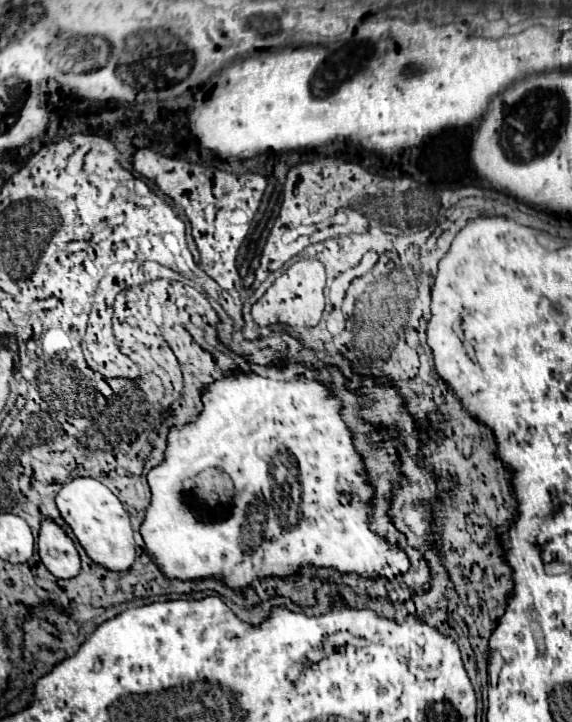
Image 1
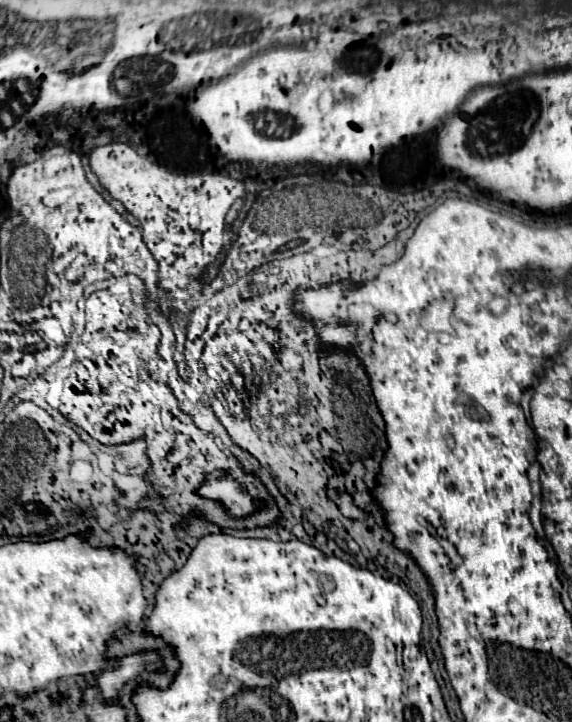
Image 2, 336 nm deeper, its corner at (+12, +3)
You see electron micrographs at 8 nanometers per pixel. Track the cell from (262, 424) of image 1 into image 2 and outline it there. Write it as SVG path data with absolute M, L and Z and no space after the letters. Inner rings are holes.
M223 475L219 479L207 479L197 489L197 493L201 497L223 501L223 505L227 507L227 511L231 515L249 515L257 507L255 499L247 491L243 491L241 485L233 477L229 477L229 475Z

